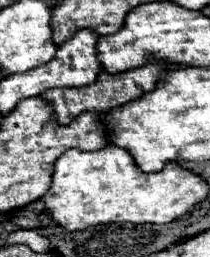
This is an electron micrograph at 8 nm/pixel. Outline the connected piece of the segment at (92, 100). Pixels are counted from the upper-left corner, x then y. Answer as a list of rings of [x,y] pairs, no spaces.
[[[161,60],[161,62],[149,62],[149,64],[141,66],[141,68],[119,72],[119,74],[109,74],[107,70],[103,70],[99,74],[99,78],[93,84],[89,84],[89,86],[83,86],[83,88],[55,88],[55,90],[43,92],[41,96],[55,106],[57,122],[69,124],[73,118],[77,118],[85,110],[105,114],[105,112],[111,112],[113,108],[121,106],[123,102],[131,102],[135,98],[141,98],[141,94],[145,94],[145,92],[155,88],[155,82],[161,76],[161,72],[165,70],[165,66],[167,64]]]

